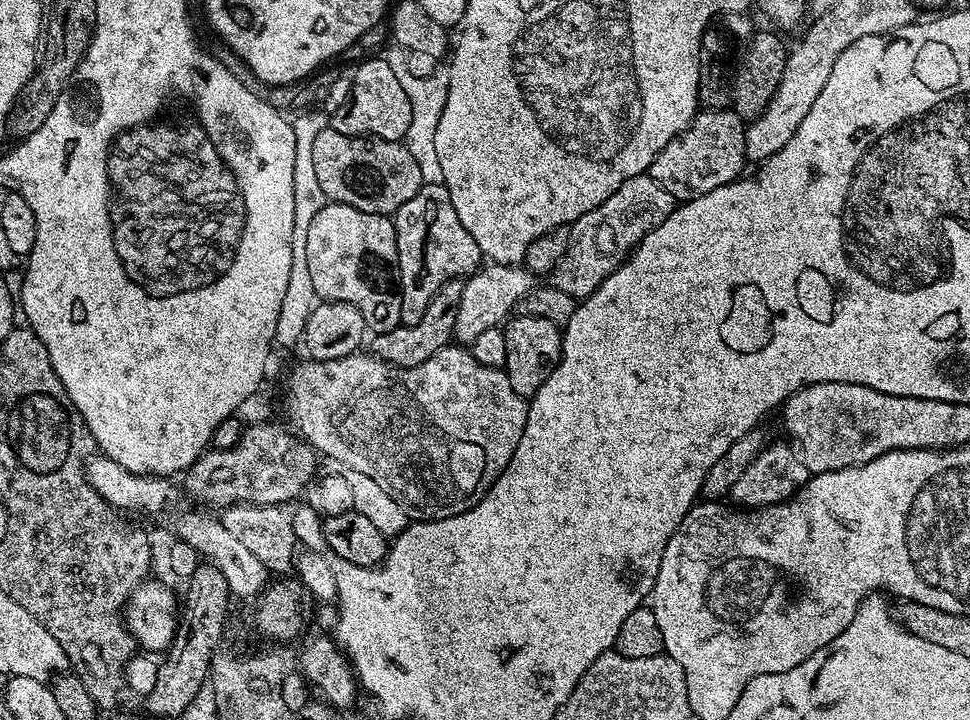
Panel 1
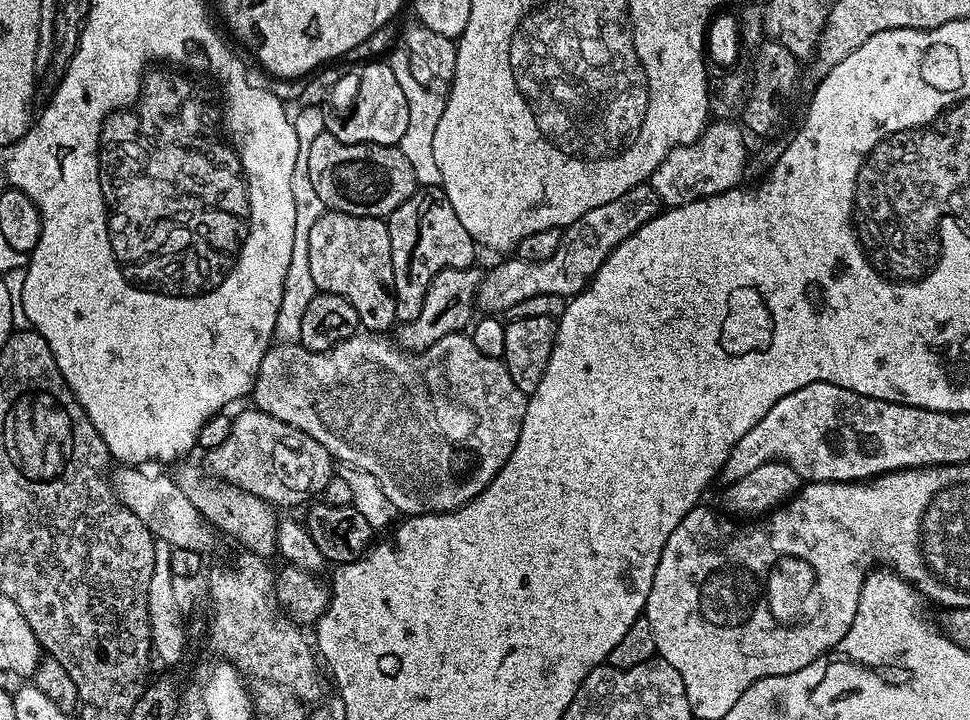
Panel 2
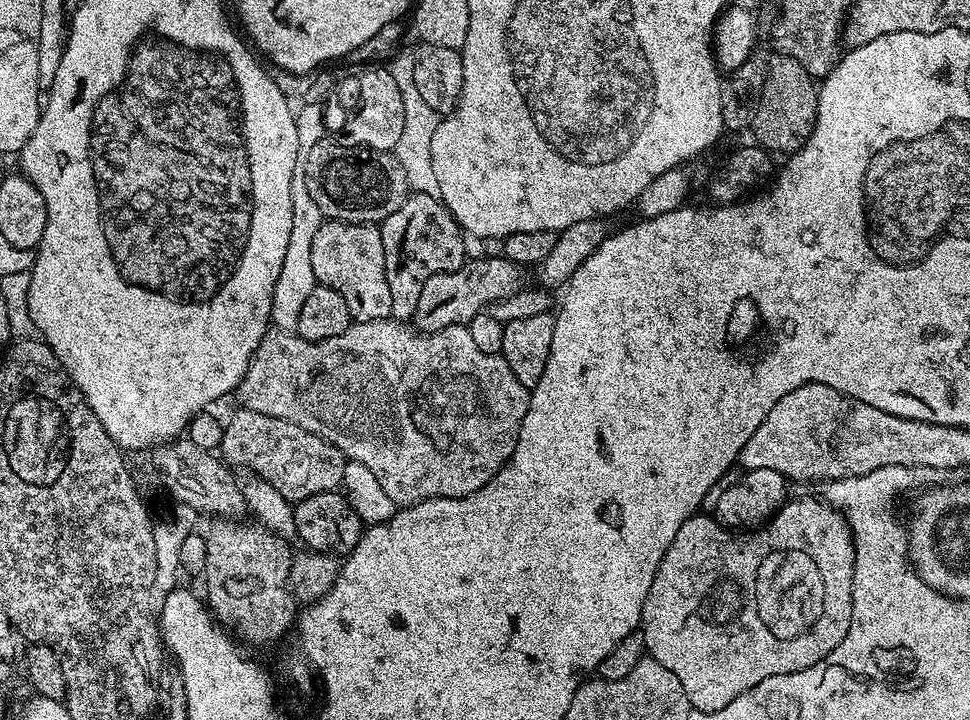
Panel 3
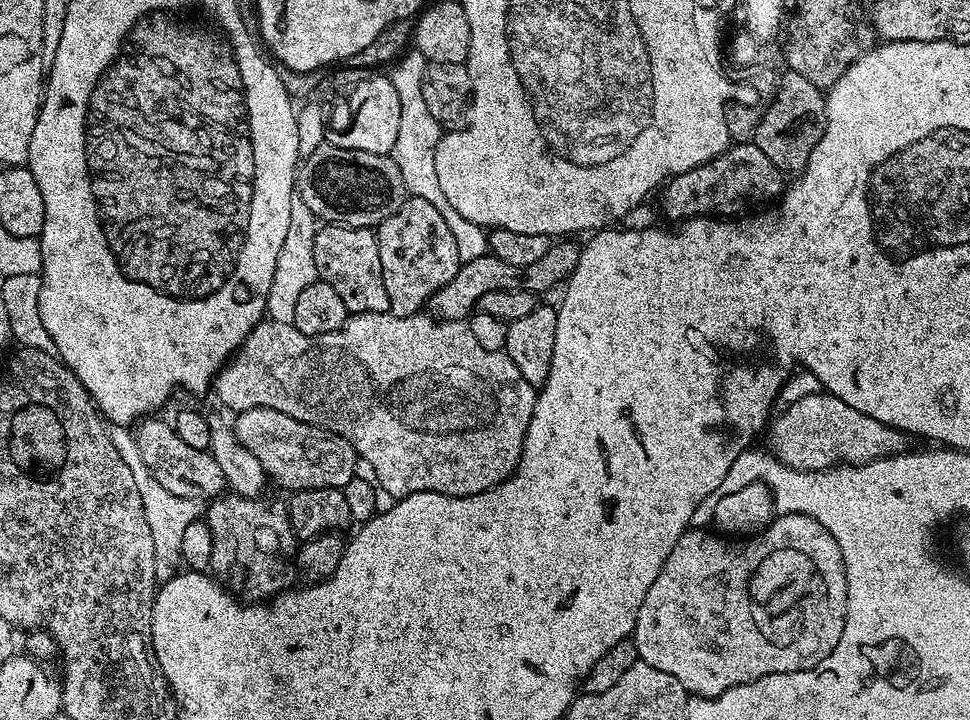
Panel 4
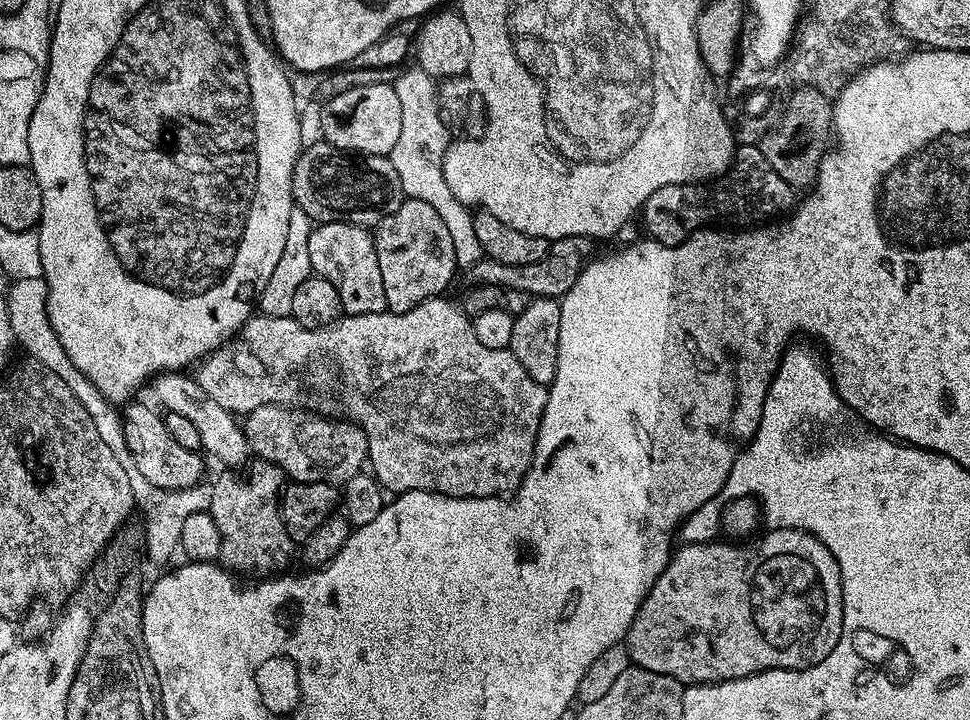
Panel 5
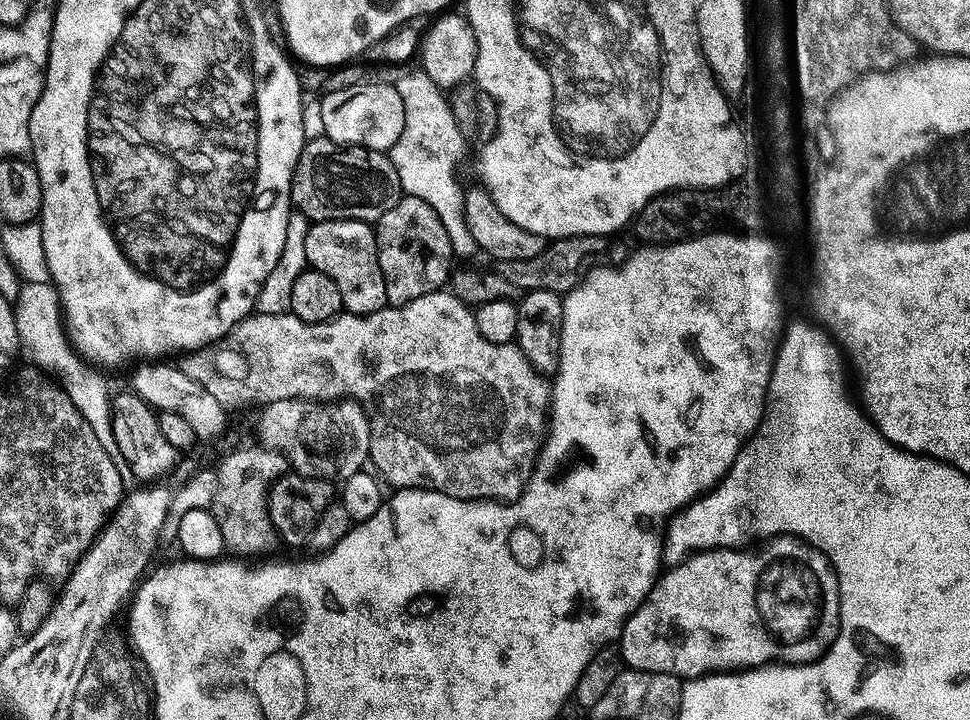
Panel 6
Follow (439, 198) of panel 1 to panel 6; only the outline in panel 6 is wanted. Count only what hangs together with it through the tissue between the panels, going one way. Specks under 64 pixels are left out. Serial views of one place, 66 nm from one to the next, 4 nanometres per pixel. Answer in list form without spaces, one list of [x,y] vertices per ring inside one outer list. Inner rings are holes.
[[[407,194],[401,195],[397,204],[375,221],[374,227],[378,266],[382,266],[382,278],[386,278],[389,305],[409,304],[414,298],[422,298],[422,294],[441,291],[449,283],[454,267],[450,238],[426,202]]]

